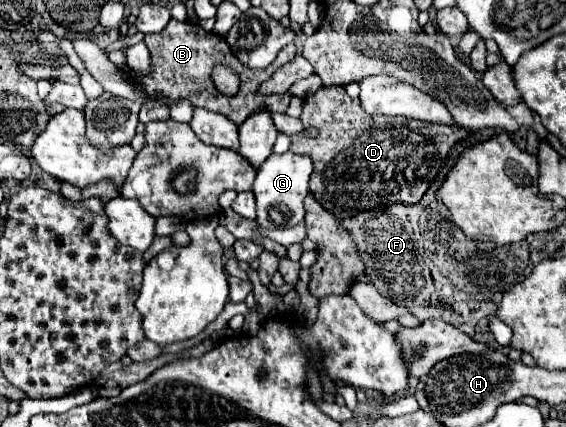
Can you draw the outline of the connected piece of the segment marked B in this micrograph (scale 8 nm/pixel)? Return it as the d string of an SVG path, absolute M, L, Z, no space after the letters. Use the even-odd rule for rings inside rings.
M171 19L167 23L165 31L157 34L147 34L143 41L147 45L149 53L151 53L151 73L127 73L127 75L137 85L141 85L149 95L155 95L159 101L163 101L167 105L173 105L181 99L189 99L193 103L193 107L203 107L207 111L223 113L235 125L241 125L249 115L253 115L261 109L271 111L271 113L285 113L285 109L289 105L289 99L291 99L289 91L287 93L277 93L277 95L263 95L259 91L259 85L265 79L269 79L281 65L295 59L297 47L293 43L289 47L285 47L285 51L281 51L281 55L277 55L277 59L267 69L259 71L259 69L245 67L233 55L231 47L227 45L227 41L223 37L207 33L195 23L187 23L187 21L181 23L181 21ZM215 63L229 63L241 75L241 91L239 91L237 97L225 97L219 91L215 91L215 87L209 79L209 71L213 69Z

